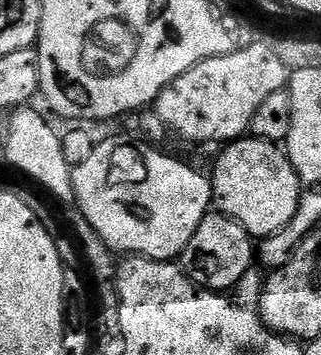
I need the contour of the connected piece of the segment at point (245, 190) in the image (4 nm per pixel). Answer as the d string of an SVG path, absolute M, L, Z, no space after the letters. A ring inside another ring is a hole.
M244 137L226 144L220 151L223 152L216 157L215 168L209 171L214 210L240 223L255 241L285 229L297 213L304 189L286 150L278 143Z

